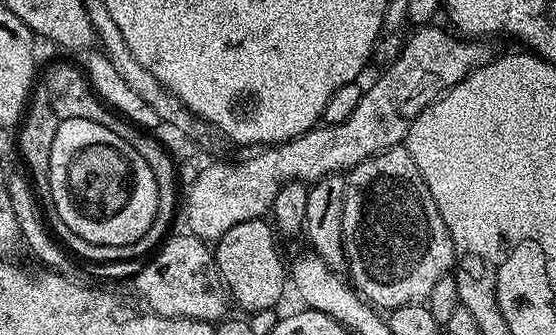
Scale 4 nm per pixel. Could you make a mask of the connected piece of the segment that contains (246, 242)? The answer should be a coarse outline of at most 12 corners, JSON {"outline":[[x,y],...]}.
{"outline":[[268,219],[215,241],[219,274],[242,313],[276,309],[287,264]]}

